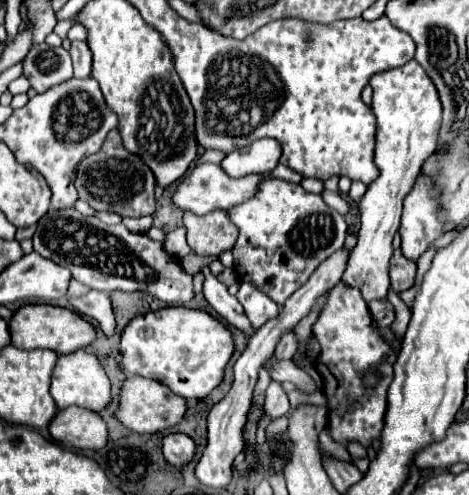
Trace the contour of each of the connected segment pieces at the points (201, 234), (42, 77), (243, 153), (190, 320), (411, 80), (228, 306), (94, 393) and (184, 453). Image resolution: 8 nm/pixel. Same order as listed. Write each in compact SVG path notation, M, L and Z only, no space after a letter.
M223 210L205 216L185 212L183 224L187 228L187 244L199 256L219 256L221 252L231 250L237 240L237 228Z
M45 42L35 44L23 58L23 74L35 92L61 84L73 76L71 56L65 48L53 48Z
M263 138L255 140L249 148L229 152L219 166L233 178L247 174L271 174L271 170L279 164L279 158L281 146L271 138Z
M165 306L163 310L135 316L121 334L121 366L125 372L167 384L187 400L205 398L223 382L223 372L233 352L233 334L227 326L205 310L185 306Z
M417 60L409 64L391 68L375 74L369 80L373 88L371 110L377 118L377 146L373 160L379 168L375 182L367 186L367 192L357 200L357 210L361 218L361 228L357 232L357 244L349 254L347 270L343 282L355 286L363 292L365 302L385 300L389 292L389 260L393 256L393 236L399 228L401 204L407 192L413 188L413 182L437 146L439 146L439 118L441 102L435 90L435 84L423 72Z
M205 266L203 270L203 276L205 276L205 282L203 282L203 294L207 298L207 302L217 310L217 314L229 322L231 326L237 326L241 328L245 334L247 334L247 340L249 336L255 332L255 328L249 324L245 312L243 312L243 306L239 304L239 300L235 296L231 296L227 292L227 286L221 284L217 280L215 274L211 274L211 270Z
M77 350L73 354L59 356L57 366L53 370L53 382L51 382L51 396L57 402L59 410L69 406L81 406L93 412L101 412L105 406L111 404L111 382L97 360L95 354L89 354L85 350Z
M169 434L163 438L163 454L169 464L183 468L195 456L195 440L187 434Z

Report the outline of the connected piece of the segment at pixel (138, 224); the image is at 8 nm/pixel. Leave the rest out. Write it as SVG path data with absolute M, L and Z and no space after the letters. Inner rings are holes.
M145 216L145 218L123 218L121 220L131 232L145 232L149 226L151 226L151 216Z

